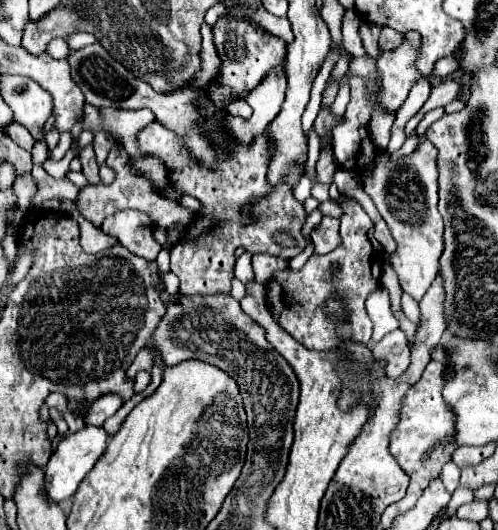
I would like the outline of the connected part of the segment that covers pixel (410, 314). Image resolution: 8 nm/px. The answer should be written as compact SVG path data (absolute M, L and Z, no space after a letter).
M403 291L401 295L401 306L406 317L412 319L414 323L418 323L420 320L419 302L412 299L410 295Z

